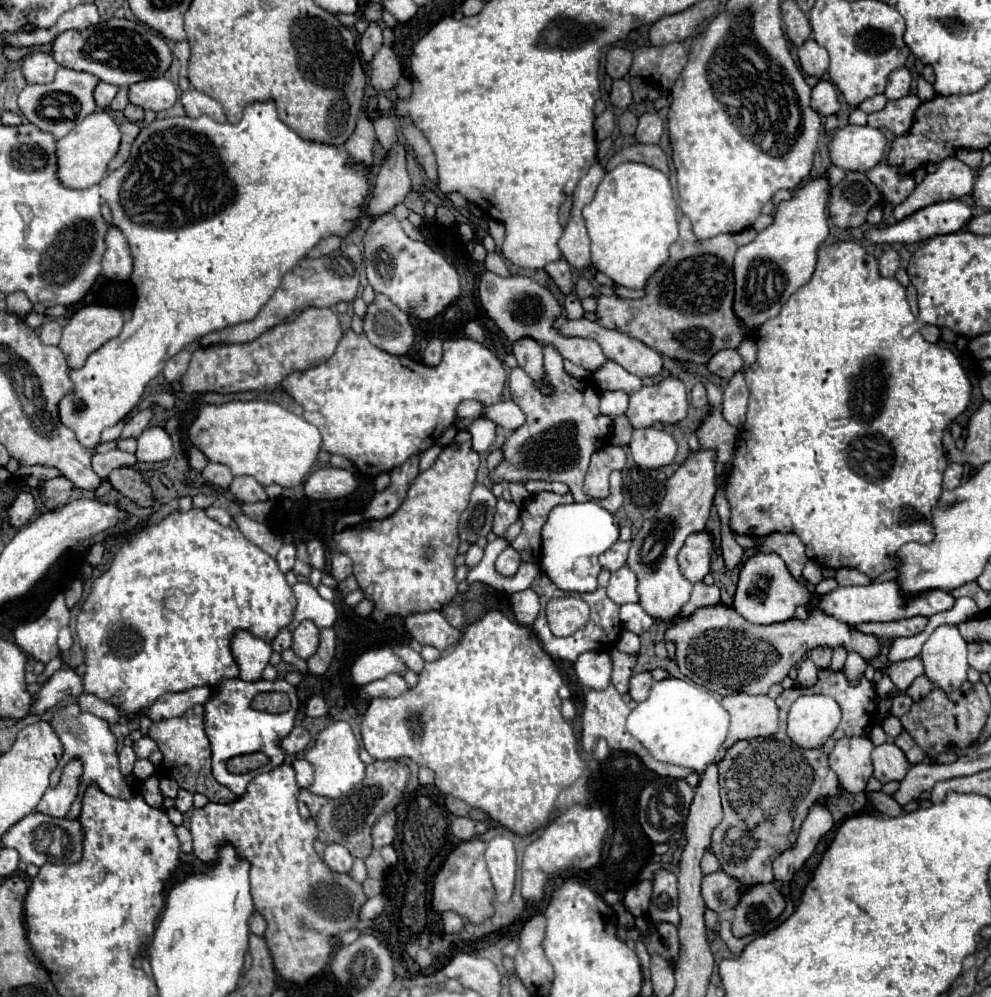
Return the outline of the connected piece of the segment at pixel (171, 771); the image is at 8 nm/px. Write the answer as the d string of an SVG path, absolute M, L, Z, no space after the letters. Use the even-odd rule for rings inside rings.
M195 706L189 708L183 716L179 718L169 718L169 720L157 720L149 728L149 736L157 742L159 750L163 752L163 774L173 778L181 788L189 790L191 794L199 792L205 794L211 802L233 802L237 796L221 786L213 774L211 774L211 748L209 748L209 738L205 734L203 726L203 708Z

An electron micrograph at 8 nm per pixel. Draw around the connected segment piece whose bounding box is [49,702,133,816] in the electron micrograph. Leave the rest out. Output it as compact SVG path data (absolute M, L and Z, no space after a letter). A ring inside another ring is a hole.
M73 702L73 704L67 704L67 706L55 708L53 718L49 720L49 724L53 726L55 734L59 736L61 744L63 744L63 756L59 758L59 764L55 766L55 770L51 772L51 784L53 784L53 786L59 784L59 776L61 776L63 764L67 764L67 760L71 760L71 758L75 758L75 756L81 756L83 762L85 762L85 766L83 766L85 772L83 772L79 796L77 796L75 804L71 806L69 816L79 816L79 814L81 814L83 794L85 794L85 790L87 790L91 784L97 784L99 790L103 790L107 796L113 796L113 798L129 798L129 796L133 796L131 788L127 788L127 782L123 780L123 776L121 776L121 772L119 772L119 756L117 756L117 748L115 748L115 746L117 746L117 740L115 740L115 736L111 734L107 720L97 718L95 714L81 710L79 704Z

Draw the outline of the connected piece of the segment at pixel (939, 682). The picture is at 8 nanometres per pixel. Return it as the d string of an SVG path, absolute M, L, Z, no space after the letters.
M939 626L923 644L921 660L925 664L925 676L945 692L953 692L967 680L967 642L963 640L959 626Z

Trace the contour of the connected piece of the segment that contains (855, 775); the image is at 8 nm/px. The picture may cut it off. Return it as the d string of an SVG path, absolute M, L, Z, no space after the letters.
M853 736L841 738L829 754L829 764L847 792L857 794L865 790L867 780L873 774L871 750L873 742L867 736Z

